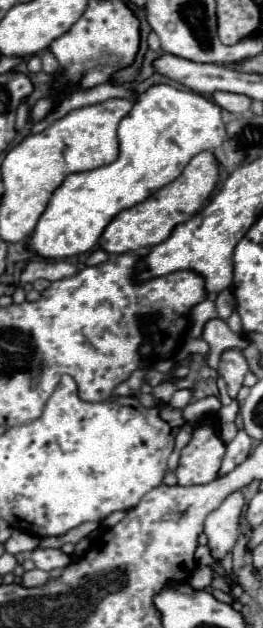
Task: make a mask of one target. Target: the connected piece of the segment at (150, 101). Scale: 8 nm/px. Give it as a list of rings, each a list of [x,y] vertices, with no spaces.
[[[161,83],[161,85],[153,85],[145,93],[137,95],[133,109],[127,113],[127,117],[121,119],[117,135],[119,135],[119,157],[113,163],[93,169],[93,171],[67,175],[63,179],[63,183],[55,189],[53,197],[49,199],[47,209],[43,211],[43,215],[37,221],[33,235],[29,237],[29,247],[33,251],[37,251],[41,257],[61,259],[61,257],[79,255],[79,253],[93,249],[93,245],[101,237],[103,229],[109,225],[109,221],[117,213],[145,201],[157,189],[175,181],[193,155],[197,155],[201,151],[217,149],[225,141],[225,125],[221,121],[221,107],[217,103],[213,103],[211,99],[207,99],[199,93],[175,89],[173,85]]]

